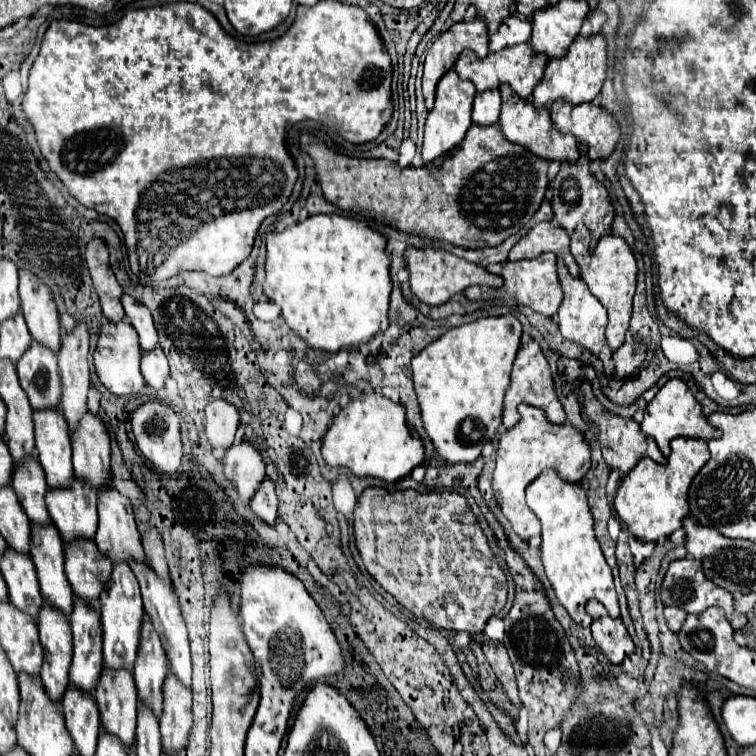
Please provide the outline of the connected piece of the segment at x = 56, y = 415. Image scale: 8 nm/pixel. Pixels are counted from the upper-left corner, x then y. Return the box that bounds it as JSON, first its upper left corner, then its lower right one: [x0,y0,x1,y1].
[33,410,73,488]

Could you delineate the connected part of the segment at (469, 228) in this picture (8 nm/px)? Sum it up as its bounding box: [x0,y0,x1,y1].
[301,124,549,248]

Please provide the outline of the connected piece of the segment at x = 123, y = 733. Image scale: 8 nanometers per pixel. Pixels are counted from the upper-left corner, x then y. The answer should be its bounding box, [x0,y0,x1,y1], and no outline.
[95,670,139,746]

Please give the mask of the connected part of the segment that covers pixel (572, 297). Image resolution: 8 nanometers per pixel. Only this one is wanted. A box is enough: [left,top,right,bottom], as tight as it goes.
[557,258,607,354]

